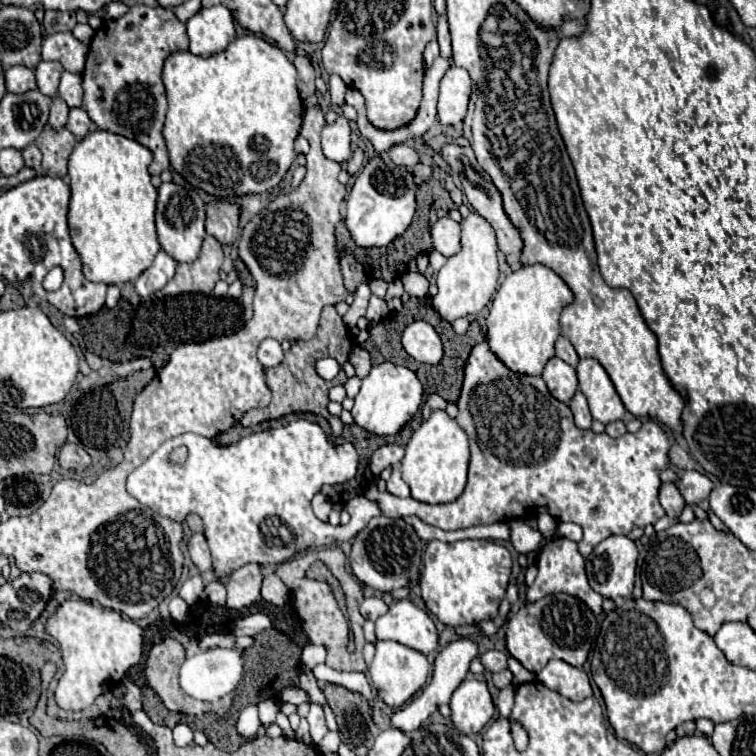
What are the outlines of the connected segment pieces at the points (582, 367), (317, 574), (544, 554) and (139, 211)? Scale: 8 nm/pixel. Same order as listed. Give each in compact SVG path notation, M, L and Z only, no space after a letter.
M581 358L577 364L577 376L579 388L587 396L595 420L609 424L625 416L625 406L615 392L611 378L595 358Z
M317 562L317 564L307 572L307 576L309 576L309 578L315 578L315 580L325 580L325 582L331 586L331 590L333 590L333 594L335 594L335 598L337 598L339 606L341 606L341 608L345 608L345 596L343 596L343 590L341 590L341 586L339 586L337 578L329 572L329 568L327 568L325 564Z
M555 538L551 542L547 542L543 546L543 550L537 556L537 578L533 582L533 586L527 590L527 600L535 602L541 600L547 594L557 594L557 592L565 592L569 596L579 598L581 602L585 602L591 612L597 616L603 612L601 604L603 604L603 596L597 594L589 582L587 582L587 574L585 574L585 558L577 552L577 544L567 540L567 538Z
M105 130L89 132L69 156L69 234L91 282L125 284L137 280L159 252L155 232L157 190L147 172L153 154L139 142Z

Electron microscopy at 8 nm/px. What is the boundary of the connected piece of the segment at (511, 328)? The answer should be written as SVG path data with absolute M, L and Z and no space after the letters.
M533 264L515 270L501 284L487 316L487 344L491 352L511 372L541 376L547 360L555 356L553 344L559 338L559 314L567 300L573 300L573 292L547 266Z

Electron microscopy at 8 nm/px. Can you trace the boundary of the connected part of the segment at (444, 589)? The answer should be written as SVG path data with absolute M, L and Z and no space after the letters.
M433 540L427 544L423 558L423 574L421 574L421 596L427 608L447 626L463 626L471 622L481 622L497 616L499 602L505 596L507 584L511 578L511 554L505 546L493 540L459 540L459 542L439 542Z

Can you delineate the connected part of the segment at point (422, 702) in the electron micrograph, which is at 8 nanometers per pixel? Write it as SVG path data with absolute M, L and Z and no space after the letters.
M459 638L451 644L447 644L435 658L435 668L433 668L433 678L431 684L421 692L421 696L417 696L415 700L411 700L409 704L405 704L401 710L397 710L391 718L393 726L397 726L399 730L405 730L407 734L411 734L413 730L417 730L441 704L447 704L451 694L455 692L455 688L465 680L467 672L469 672L469 664L473 658L477 658L479 654L479 646L475 640L471 638Z

